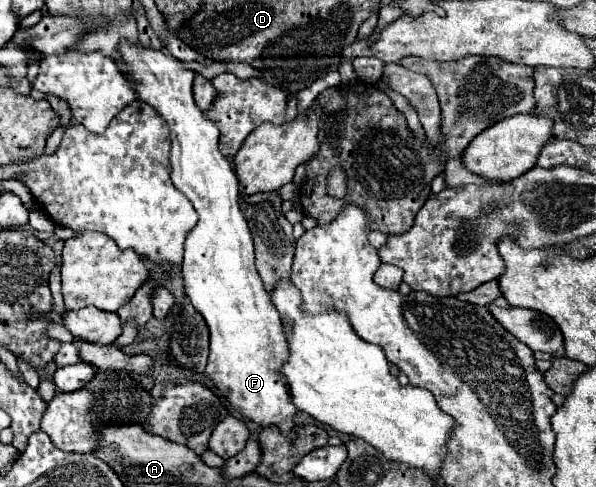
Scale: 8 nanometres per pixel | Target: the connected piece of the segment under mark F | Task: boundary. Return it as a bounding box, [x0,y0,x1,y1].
[120,42,298,436]

